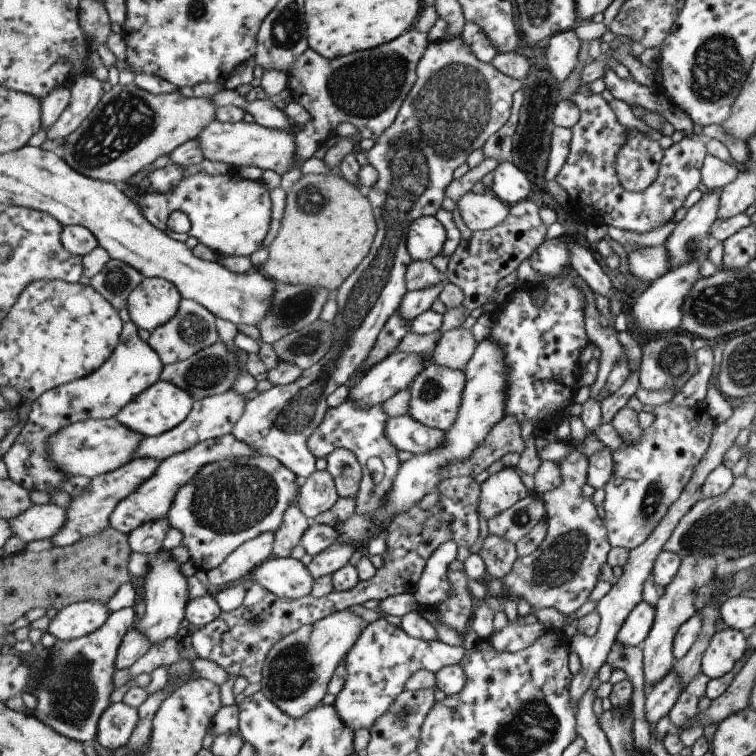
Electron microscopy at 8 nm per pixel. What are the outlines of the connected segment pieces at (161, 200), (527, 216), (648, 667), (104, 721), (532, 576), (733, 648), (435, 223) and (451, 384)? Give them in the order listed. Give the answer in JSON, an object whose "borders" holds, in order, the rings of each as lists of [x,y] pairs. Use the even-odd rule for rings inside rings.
{"borders":[[[[198,172],[183,178],[181,184],[167,194],[146,191],[132,200],[143,206],[143,214],[161,231],[169,230],[167,222],[173,212],[182,211],[192,224],[188,236],[197,238],[215,255],[250,257],[262,248],[265,236],[271,231],[271,191],[261,180]]],[[[523,200],[511,208],[510,216],[499,226],[491,230],[473,231],[463,220],[461,212],[459,212],[459,206],[455,206],[452,210],[457,227],[461,230],[462,240],[459,244],[459,248],[451,254],[449,257],[449,270],[444,273],[445,280],[450,284],[455,284],[463,290],[463,304],[461,309],[475,310],[475,308],[481,308],[495,292],[497,292],[497,286],[503,278],[507,278],[511,272],[516,271],[516,262],[530,259],[535,250],[541,247],[543,242],[546,242],[545,236],[547,236],[547,225],[543,224],[541,216],[539,216],[539,206],[535,202],[529,202],[529,200]]],[[[688,555],[680,558],[680,564],[671,582],[665,586],[662,596],[654,604],[654,625],[651,626],[649,636],[639,647],[643,654],[643,683],[651,686],[661,681],[672,670],[674,662],[673,641],[678,630],[692,616],[697,608],[694,606],[695,594],[702,589],[709,580],[714,579],[716,561],[710,555]]],[[[124,701],[111,704],[99,720],[98,742],[111,751],[123,748],[130,742],[139,720],[139,708],[129,706]]],[[[578,450],[571,451],[567,459],[562,461],[561,476],[563,482],[554,490],[542,494],[542,500],[547,510],[548,531],[538,548],[530,555],[518,558],[510,574],[503,579],[503,590],[515,600],[526,600],[533,608],[553,607],[565,618],[572,617],[585,602],[590,600],[594,589],[598,586],[599,574],[603,564],[608,563],[608,555],[612,550],[610,532],[606,528],[604,518],[599,516],[597,506],[591,497],[583,496],[581,490],[588,484],[590,471],[590,457]]],[[[728,628],[715,632],[707,642],[700,661],[700,672],[707,679],[724,676],[744,654],[746,639],[739,630]]],[[[429,215],[411,224],[407,247],[414,261],[433,261],[442,254],[447,238],[447,228],[437,216]]],[[[431,362],[412,384],[409,415],[431,428],[451,430],[451,426],[455,425],[455,420],[459,417],[459,408],[462,406],[463,394],[466,390],[466,372]]]]}

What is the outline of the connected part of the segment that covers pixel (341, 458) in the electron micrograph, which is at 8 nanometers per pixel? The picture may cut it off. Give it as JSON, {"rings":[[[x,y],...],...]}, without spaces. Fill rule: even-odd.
{"rings":[[[339,448],[326,461],[327,470],[334,475],[342,498],[356,498],[363,482],[362,467],[357,456],[351,450]]]}

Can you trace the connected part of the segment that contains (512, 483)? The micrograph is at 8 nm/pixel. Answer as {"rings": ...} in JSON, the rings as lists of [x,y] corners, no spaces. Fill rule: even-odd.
{"rings":[[[503,468],[491,475],[481,486],[478,512],[485,519],[495,518],[528,497],[527,486],[523,484],[519,470]]]}

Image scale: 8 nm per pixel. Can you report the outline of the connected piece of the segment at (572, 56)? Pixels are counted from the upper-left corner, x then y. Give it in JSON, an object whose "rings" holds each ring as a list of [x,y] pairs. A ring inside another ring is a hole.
{"rings":[[[571,29],[555,34],[546,45],[547,70],[550,70],[557,82],[562,83],[578,65],[581,38],[575,34],[575,29]]]}

